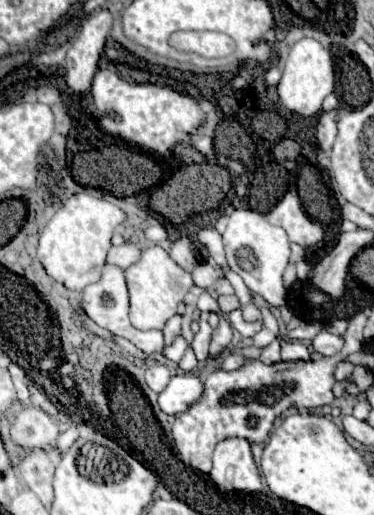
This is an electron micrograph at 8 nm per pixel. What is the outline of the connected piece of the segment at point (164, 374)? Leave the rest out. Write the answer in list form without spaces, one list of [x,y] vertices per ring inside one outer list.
[[[154,364],[150,368],[146,368],[146,384],[154,390],[154,392],[162,392],[170,380],[170,370],[164,364]]]

